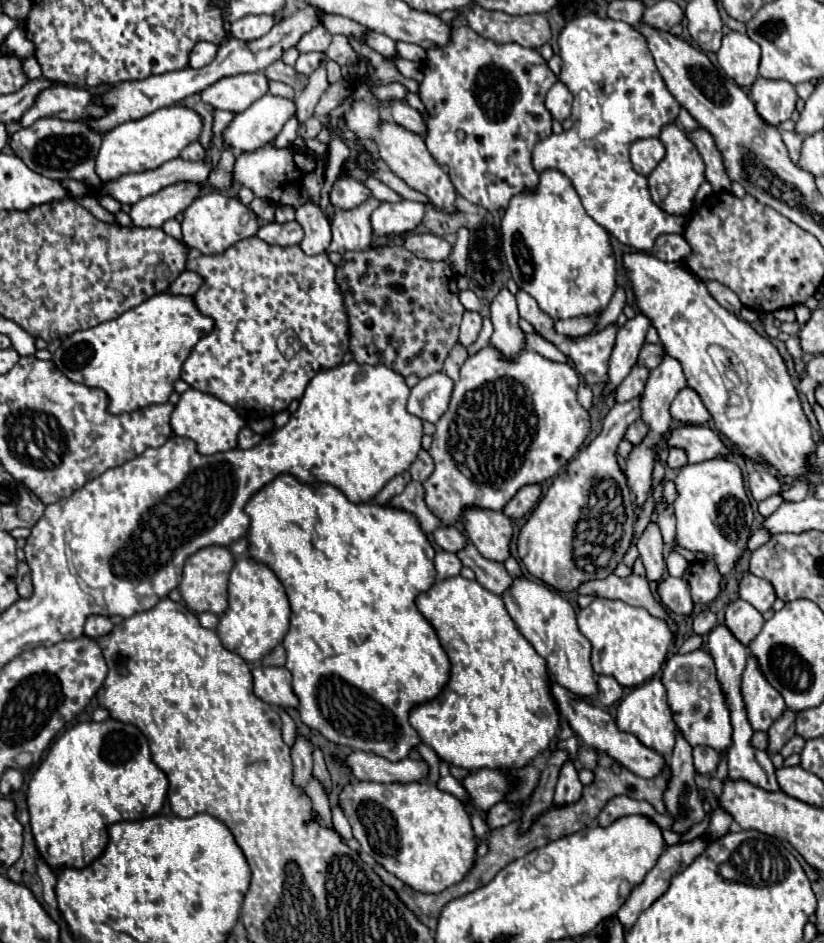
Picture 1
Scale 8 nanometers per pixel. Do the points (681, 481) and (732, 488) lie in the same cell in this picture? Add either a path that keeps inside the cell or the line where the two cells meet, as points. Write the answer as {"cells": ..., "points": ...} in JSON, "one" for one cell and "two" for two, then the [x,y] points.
{"cells":"one","points":[[721,470],[733,483]]}

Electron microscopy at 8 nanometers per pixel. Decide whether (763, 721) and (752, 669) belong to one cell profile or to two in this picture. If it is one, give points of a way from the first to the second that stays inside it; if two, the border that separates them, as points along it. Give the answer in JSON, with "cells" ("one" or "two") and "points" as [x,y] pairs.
{"cells":"one","points":[[756,720],[763,691]]}

